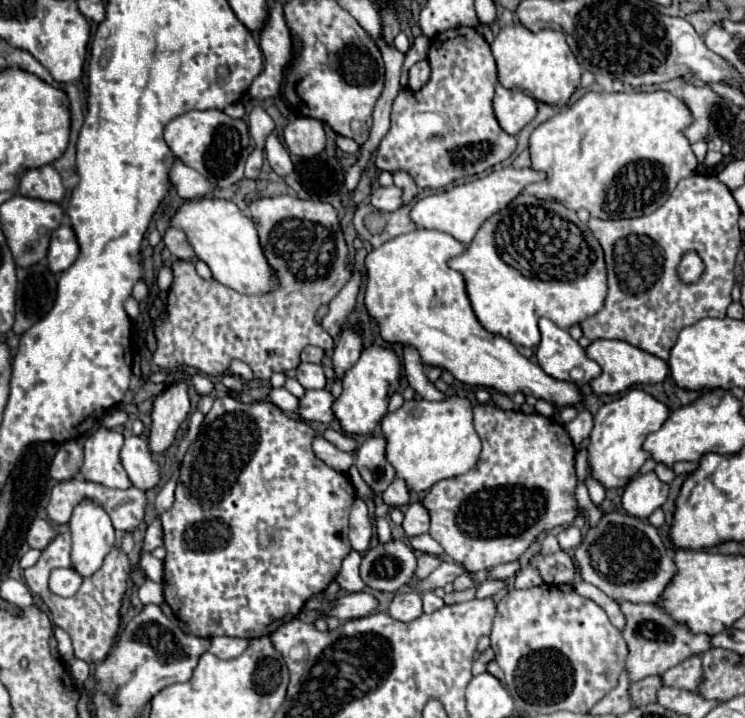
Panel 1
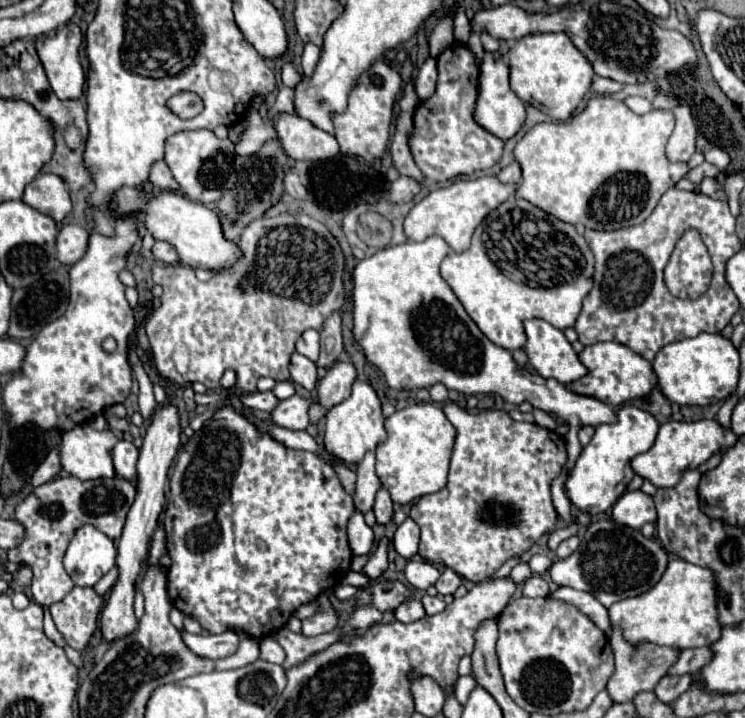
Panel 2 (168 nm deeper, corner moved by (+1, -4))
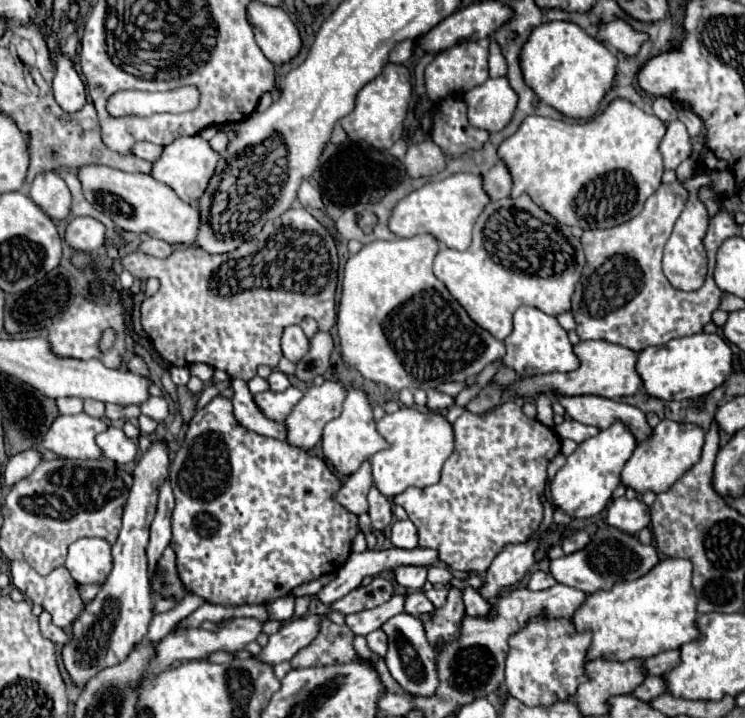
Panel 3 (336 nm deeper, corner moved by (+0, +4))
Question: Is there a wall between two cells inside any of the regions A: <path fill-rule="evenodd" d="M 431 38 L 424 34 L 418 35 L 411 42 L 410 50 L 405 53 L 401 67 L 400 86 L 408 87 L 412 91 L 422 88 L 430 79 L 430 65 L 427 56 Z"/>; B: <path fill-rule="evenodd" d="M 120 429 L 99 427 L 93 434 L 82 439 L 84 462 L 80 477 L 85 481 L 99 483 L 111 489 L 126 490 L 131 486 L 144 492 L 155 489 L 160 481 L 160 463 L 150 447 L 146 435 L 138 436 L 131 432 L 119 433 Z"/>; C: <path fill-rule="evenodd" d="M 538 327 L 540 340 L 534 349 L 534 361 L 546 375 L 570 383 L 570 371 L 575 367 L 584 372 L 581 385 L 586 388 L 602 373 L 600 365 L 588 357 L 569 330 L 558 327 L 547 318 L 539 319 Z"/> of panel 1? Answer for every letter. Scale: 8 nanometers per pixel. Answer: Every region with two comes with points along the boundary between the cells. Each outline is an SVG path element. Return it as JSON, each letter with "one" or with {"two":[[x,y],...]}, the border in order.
{"A":{"two":[[426,60],[418,60],[407,71],[407,85]]},"B":{"two":[[125,435],[119,456],[132,485]]},"C":"one"}

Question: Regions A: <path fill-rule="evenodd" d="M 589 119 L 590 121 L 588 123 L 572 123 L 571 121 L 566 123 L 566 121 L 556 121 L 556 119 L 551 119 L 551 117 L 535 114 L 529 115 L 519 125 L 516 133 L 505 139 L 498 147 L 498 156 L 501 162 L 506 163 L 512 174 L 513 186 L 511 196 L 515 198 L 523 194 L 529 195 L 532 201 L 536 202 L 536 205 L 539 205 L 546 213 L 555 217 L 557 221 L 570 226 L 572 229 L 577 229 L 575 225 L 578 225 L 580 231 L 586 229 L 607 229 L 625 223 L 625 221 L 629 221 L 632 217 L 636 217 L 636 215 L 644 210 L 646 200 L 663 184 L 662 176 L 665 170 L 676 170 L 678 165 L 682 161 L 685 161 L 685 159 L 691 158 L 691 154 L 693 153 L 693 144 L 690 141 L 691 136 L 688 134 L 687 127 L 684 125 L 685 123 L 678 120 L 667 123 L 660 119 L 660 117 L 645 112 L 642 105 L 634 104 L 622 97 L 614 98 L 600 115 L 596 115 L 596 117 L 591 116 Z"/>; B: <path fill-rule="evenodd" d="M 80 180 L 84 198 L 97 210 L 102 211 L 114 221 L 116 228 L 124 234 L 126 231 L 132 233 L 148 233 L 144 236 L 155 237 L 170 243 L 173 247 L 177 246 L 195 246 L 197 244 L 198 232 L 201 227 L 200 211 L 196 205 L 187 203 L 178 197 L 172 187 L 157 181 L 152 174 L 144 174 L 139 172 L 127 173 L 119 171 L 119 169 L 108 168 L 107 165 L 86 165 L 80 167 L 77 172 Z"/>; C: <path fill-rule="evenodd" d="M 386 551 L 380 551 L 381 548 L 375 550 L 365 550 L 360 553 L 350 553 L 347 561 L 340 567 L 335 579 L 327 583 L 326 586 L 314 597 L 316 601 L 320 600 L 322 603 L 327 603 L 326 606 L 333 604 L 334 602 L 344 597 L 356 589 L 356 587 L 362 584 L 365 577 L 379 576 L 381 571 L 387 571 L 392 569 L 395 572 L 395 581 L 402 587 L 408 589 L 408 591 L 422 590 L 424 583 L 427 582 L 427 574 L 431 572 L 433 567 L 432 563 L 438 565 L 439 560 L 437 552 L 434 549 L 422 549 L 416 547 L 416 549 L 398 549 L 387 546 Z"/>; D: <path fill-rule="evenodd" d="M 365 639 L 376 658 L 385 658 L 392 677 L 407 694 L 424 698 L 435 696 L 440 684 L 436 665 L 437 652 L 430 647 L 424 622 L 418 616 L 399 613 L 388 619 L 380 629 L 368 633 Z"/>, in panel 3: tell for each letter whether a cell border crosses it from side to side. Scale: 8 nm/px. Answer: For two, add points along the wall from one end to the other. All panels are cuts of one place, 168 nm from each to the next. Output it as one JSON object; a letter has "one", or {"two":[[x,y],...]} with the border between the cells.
{"A":{"two":[[668,123],[658,146],[665,169]]},"B":"one","C":{"two":[[430,569],[422,565],[401,564],[394,570]]},"D":{"two":[[382,628],[387,636],[385,657]]}}

